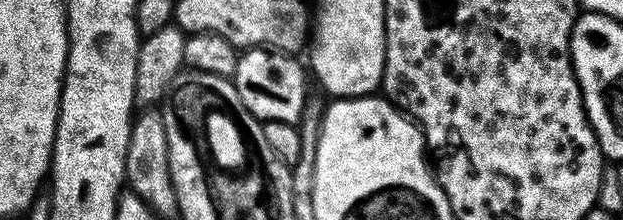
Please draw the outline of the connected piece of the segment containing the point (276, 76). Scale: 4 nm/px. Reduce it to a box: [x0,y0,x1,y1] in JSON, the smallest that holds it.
[232,47,307,125]

